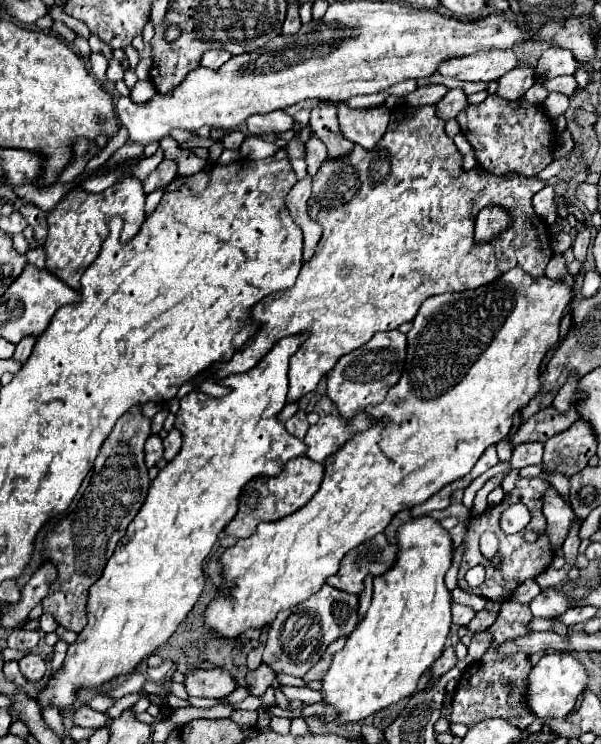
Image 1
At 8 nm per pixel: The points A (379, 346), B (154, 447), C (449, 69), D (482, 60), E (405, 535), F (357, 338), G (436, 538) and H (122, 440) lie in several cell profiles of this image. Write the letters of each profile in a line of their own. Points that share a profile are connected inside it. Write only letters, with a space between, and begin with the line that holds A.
A
B
C D
E G
F
H

